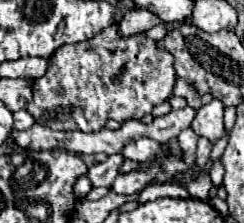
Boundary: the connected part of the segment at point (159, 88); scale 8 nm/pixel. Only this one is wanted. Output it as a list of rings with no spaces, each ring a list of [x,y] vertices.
[[[118,22],[104,28],[98,36],[86,42],[78,44],[66,44],[50,56],[48,70],[42,78],[32,82],[34,98],[30,104],[26,104],[26,110],[36,118],[36,122],[54,128],[54,130],[80,130],[76,118],[84,118],[90,126],[90,130],[100,130],[106,120],[114,118],[116,122],[126,122],[132,118],[142,118],[144,114],[150,114],[156,104],[166,102],[172,96],[176,84],[176,72],[174,72],[174,56],[170,52],[160,50],[158,42],[148,38],[146,34],[134,34],[134,36],[120,36]]]

